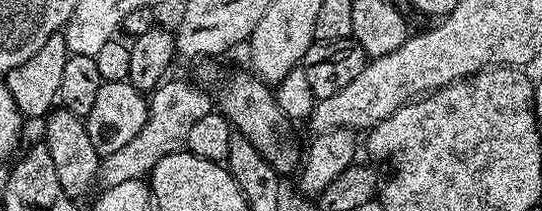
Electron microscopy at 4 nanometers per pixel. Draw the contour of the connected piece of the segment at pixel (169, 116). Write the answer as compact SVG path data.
M168 78L151 91L146 126L138 130L134 142L126 142L122 150L114 150L114 154L105 156L100 161L98 180L104 188L118 186L130 180L144 180L151 173L152 167L162 158L166 158L166 154L174 154L187 145L190 130L194 130L194 125L201 118L206 118L206 114L214 108L213 97L209 93L207 96L203 87L189 80Z

